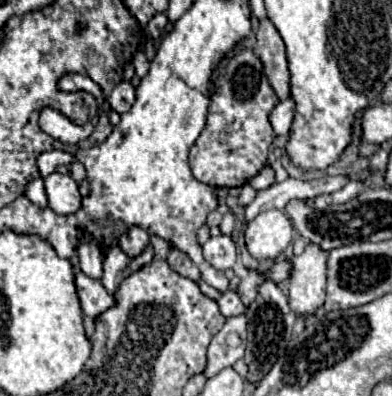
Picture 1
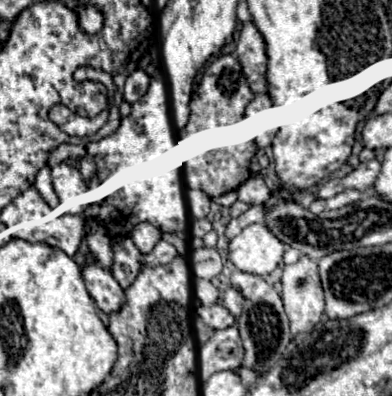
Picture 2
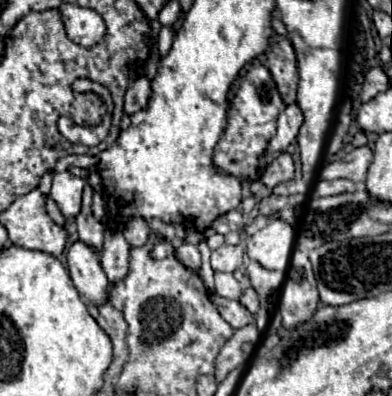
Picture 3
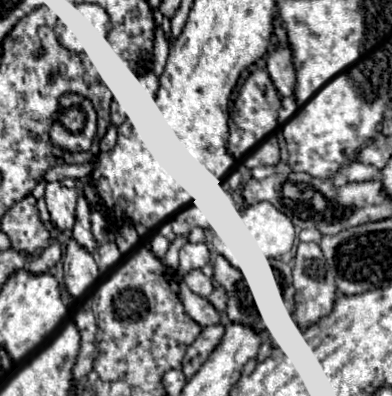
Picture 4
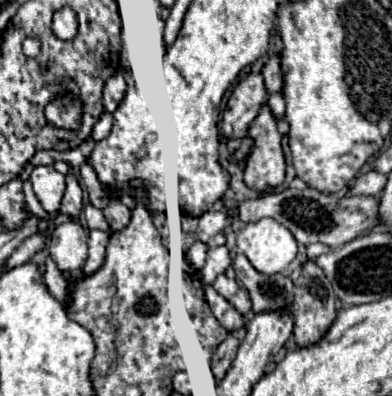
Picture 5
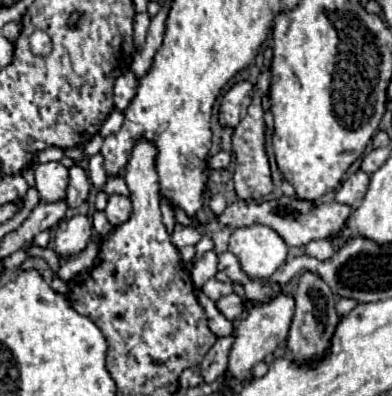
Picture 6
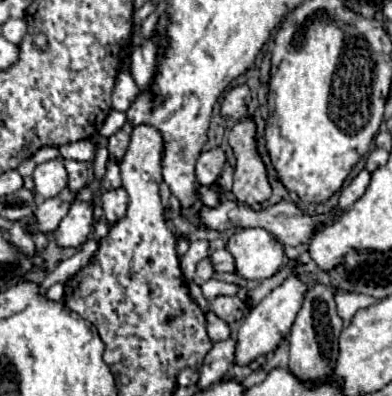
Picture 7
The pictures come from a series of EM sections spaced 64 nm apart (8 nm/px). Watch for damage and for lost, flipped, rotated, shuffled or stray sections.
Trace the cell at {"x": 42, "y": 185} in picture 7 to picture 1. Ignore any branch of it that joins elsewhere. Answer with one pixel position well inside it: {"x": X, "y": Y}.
{"x": 65, "y": 198}

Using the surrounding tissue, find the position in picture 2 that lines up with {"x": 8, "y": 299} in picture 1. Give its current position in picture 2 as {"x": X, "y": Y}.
{"x": 20, "y": 299}

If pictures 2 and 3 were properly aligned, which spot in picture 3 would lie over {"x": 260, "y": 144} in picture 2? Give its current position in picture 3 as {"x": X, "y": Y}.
{"x": 290, "y": 138}

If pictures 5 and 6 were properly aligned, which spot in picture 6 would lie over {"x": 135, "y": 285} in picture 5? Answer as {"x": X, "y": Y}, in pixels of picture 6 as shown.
{"x": 140, "y": 284}

